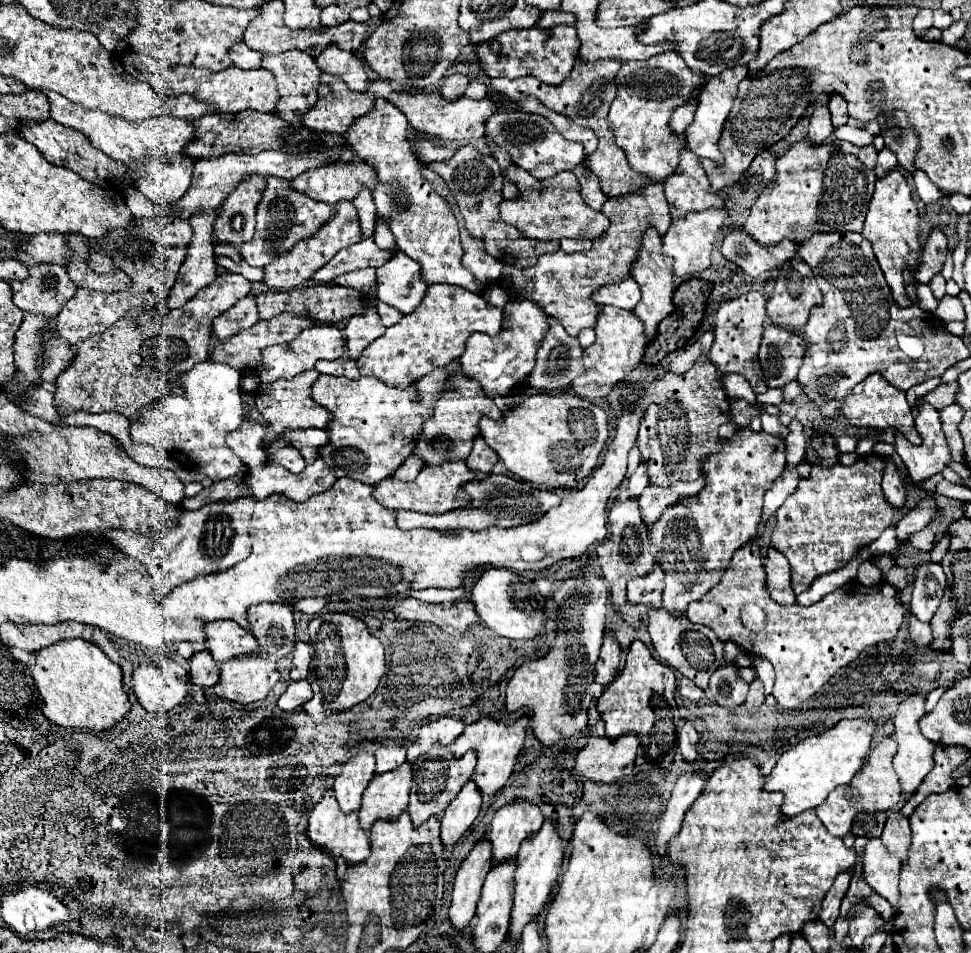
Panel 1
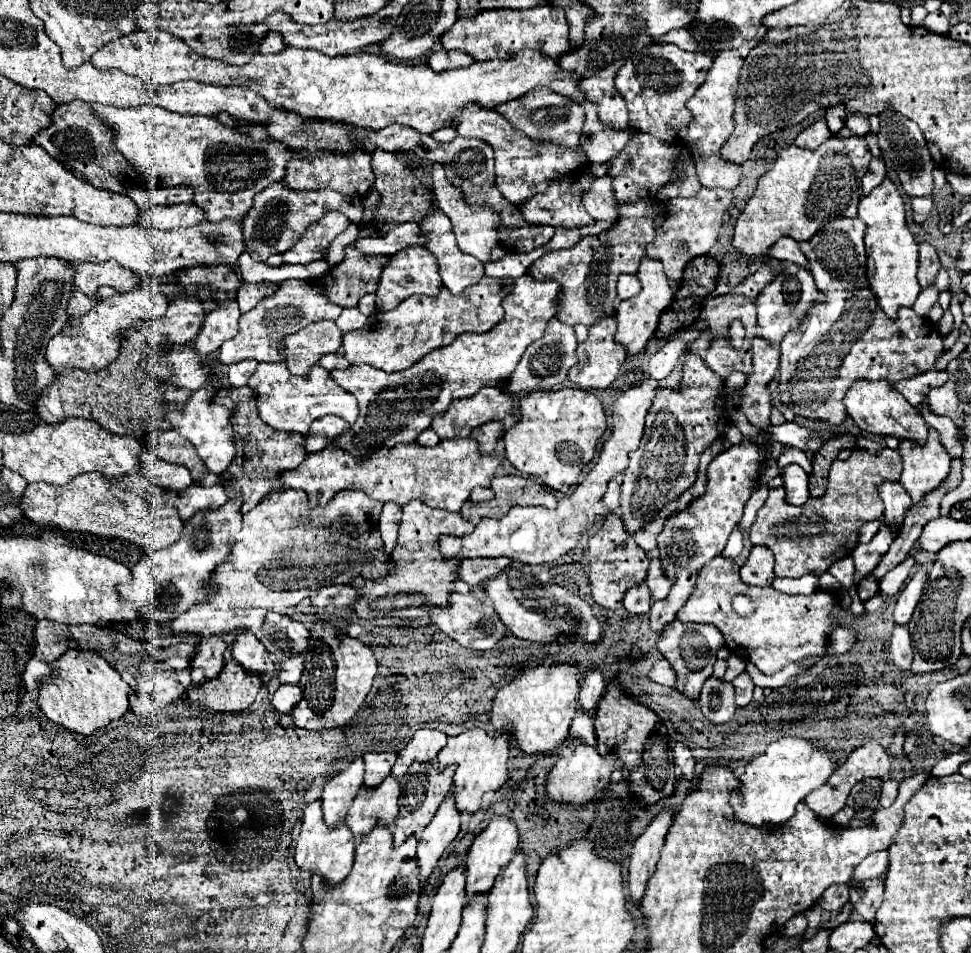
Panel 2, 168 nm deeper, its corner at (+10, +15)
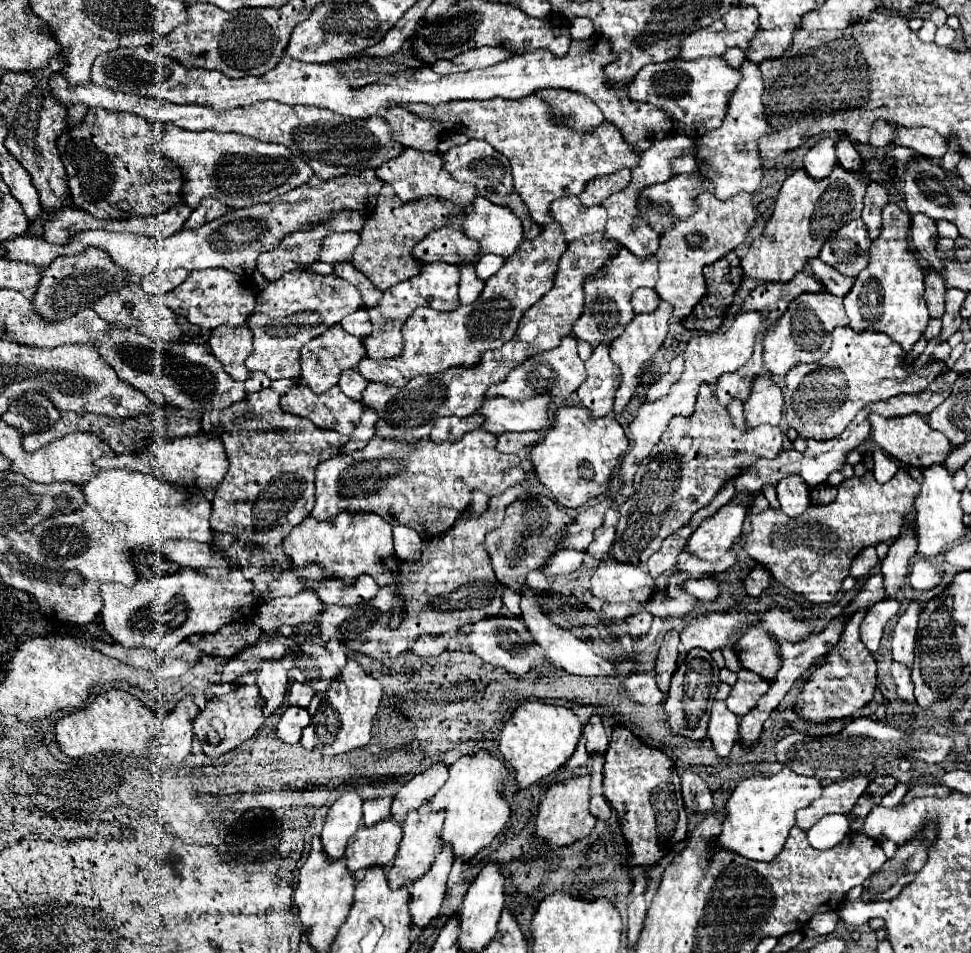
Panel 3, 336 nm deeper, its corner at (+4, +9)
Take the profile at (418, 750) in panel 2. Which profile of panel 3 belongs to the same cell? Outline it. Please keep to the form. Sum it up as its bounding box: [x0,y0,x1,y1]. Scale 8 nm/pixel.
[392,762,448,822]

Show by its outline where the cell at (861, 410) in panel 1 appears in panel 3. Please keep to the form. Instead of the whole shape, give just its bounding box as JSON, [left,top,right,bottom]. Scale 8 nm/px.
[870,414,950,468]

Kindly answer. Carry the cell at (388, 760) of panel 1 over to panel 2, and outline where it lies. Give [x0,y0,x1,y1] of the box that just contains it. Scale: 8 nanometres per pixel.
[364,754,396,788]

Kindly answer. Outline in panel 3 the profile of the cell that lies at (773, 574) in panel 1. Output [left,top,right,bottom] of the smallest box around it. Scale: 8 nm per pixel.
[744,566,770,596]

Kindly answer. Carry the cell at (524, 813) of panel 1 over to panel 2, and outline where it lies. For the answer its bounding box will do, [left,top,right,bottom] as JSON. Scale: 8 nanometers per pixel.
[464,816,518,904]

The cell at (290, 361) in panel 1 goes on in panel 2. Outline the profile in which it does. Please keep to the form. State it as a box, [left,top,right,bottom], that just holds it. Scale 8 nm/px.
[284,322,344,376]

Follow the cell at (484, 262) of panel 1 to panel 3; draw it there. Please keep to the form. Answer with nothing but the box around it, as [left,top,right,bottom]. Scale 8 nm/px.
[464,198,522,256]

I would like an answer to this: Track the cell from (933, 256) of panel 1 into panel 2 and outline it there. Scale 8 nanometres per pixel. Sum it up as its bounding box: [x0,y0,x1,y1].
[918,242,940,288]

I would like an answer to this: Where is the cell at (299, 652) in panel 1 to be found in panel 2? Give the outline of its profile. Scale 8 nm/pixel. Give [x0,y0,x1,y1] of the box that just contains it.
[278,656,304,684]

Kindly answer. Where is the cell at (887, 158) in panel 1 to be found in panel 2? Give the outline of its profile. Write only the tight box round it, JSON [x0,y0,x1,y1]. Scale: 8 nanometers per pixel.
[862,158,886,196]

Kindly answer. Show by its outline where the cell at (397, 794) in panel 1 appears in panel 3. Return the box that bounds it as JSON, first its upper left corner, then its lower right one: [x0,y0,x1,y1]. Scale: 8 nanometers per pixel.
[346,818,402,874]

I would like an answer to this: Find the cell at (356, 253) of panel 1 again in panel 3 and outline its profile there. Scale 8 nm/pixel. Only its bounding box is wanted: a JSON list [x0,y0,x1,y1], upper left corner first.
[414,226,478,264]

